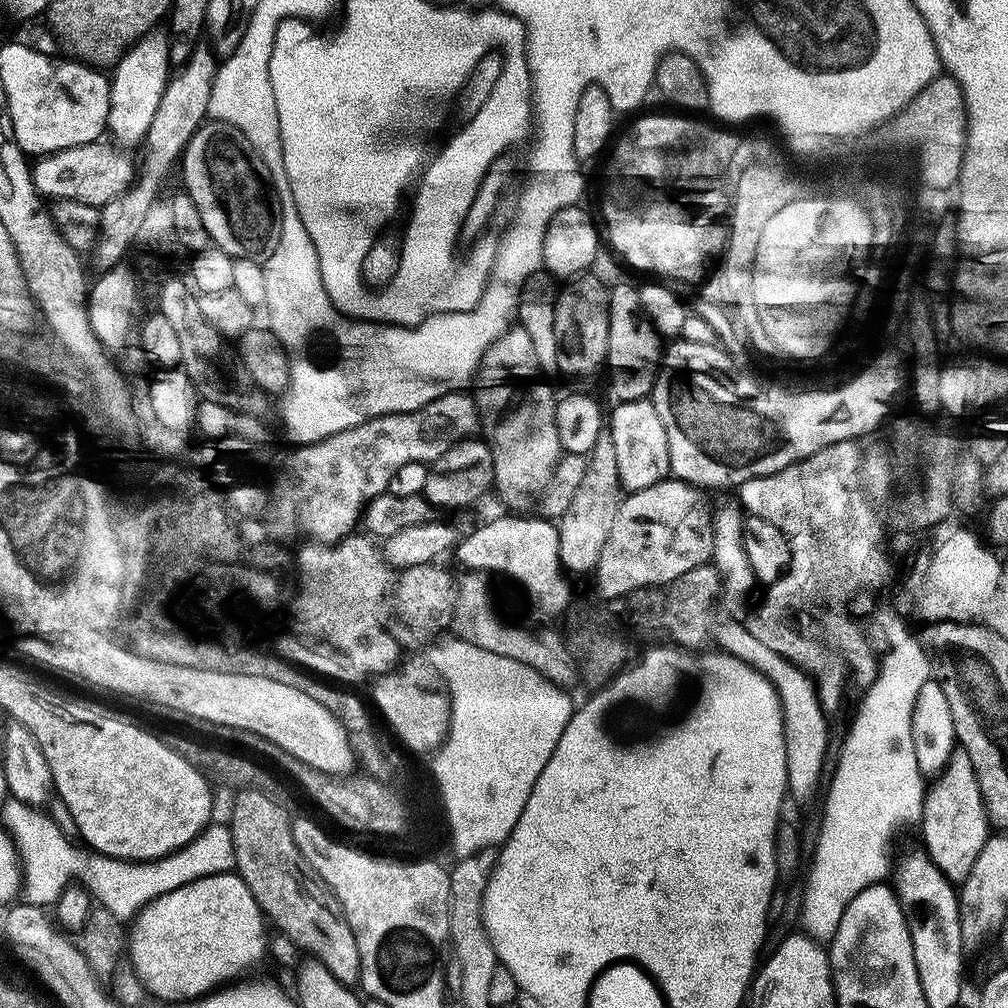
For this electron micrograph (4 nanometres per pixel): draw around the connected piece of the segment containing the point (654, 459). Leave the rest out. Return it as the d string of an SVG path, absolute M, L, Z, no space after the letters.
M651 399L616 404L613 409L612 416L610 412L610 431L614 447L618 449L618 474L624 484L625 493L650 490L650 486L658 486L669 479L672 470L670 442L666 438L666 426L662 426L662 418L658 418L658 410L653 406Z

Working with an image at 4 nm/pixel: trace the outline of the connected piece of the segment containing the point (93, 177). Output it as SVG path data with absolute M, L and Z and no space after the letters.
M97 142L37 159L31 169L36 191L41 197L49 201L52 199L52 202L69 200L91 208L105 208L110 202L114 202L114 198L133 187L138 175L137 161L123 156L119 152L121 149L116 148L107 148L104 142Z

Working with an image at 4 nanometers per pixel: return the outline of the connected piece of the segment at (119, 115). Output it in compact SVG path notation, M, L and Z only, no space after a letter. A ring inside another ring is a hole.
M153 30L143 40L128 49L124 59L115 65L112 81L112 105L108 119L108 132L121 140L119 143L139 145L147 139L150 126L154 126L154 114L162 106L162 98L168 89L170 73L174 66L170 62L170 36L167 31Z

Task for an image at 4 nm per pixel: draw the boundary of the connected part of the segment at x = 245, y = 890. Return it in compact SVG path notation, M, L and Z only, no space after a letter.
M239 874L202 878L160 897L140 912L130 928L130 964L149 997L157 996L164 1004L188 1006L194 1000L202 1000L243 981L251 968L258 967L264 958L266 960L270 937L270 928L267 927L263 910Z

